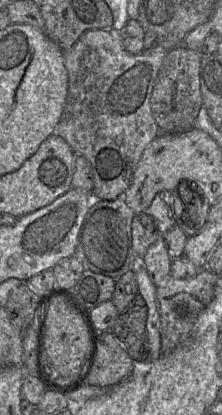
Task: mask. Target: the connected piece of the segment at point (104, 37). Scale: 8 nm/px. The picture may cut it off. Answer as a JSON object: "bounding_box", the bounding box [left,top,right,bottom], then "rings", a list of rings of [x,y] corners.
{"bounding_box":[54,28,168,201],"rings":[[[114,28],[86,31],[77,42],[64,50],[68,73],[66,104],[54,134],[63,138],[75,154],[89,162],[93,177],[93,200],[113,201],[123,197],[146,147],[160,135],[151,111],[151,95],[163,61],[168,53],[156,45],[140,54],[131,54],[123,47],[124,34]]]}

